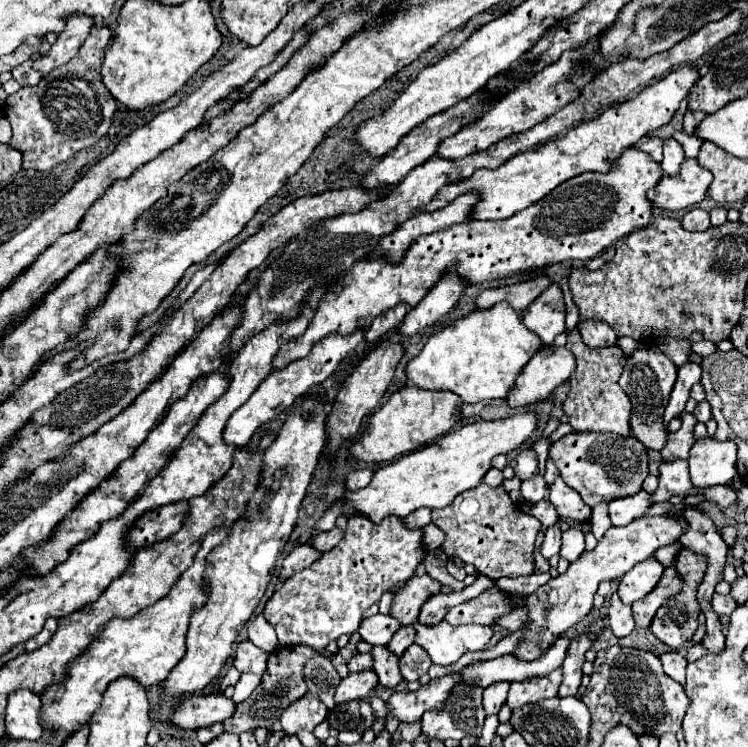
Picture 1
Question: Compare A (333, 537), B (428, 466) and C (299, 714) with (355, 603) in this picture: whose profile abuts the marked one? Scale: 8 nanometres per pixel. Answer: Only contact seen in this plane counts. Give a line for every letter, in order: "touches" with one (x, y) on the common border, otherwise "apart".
A: touches (334, 546)
B: touches (371, 519)
C: apart

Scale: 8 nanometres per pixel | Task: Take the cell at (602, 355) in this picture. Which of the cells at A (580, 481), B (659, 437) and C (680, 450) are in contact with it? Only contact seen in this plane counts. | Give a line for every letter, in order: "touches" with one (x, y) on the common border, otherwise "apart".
A: touches (601, 431)
B: touches (626, 394)
C: apart

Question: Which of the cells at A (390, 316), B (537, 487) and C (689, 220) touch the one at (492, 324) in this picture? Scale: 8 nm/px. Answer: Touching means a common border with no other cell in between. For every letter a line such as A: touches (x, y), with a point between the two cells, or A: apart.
A: apart
B: apart
C: apart

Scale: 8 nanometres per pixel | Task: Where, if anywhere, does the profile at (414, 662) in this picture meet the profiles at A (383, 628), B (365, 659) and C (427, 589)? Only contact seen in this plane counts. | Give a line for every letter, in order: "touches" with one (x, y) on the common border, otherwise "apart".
A: apart
B: apart
C: apart

